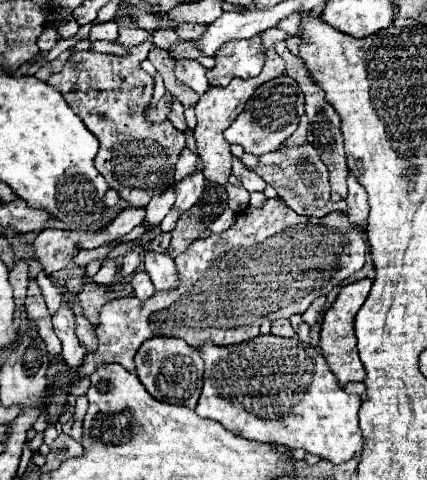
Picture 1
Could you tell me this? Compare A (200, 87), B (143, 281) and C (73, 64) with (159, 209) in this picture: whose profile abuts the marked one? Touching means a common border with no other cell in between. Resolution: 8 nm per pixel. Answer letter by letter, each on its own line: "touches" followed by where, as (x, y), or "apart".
A: apart
B: apart
C: touches (157, 195)

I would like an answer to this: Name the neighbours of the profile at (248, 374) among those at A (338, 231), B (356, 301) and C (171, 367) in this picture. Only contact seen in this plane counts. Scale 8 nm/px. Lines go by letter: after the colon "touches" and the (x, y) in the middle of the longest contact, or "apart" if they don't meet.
A: touches (230, 344)
B: touches (329, 367)
C: touches (202, 377)

